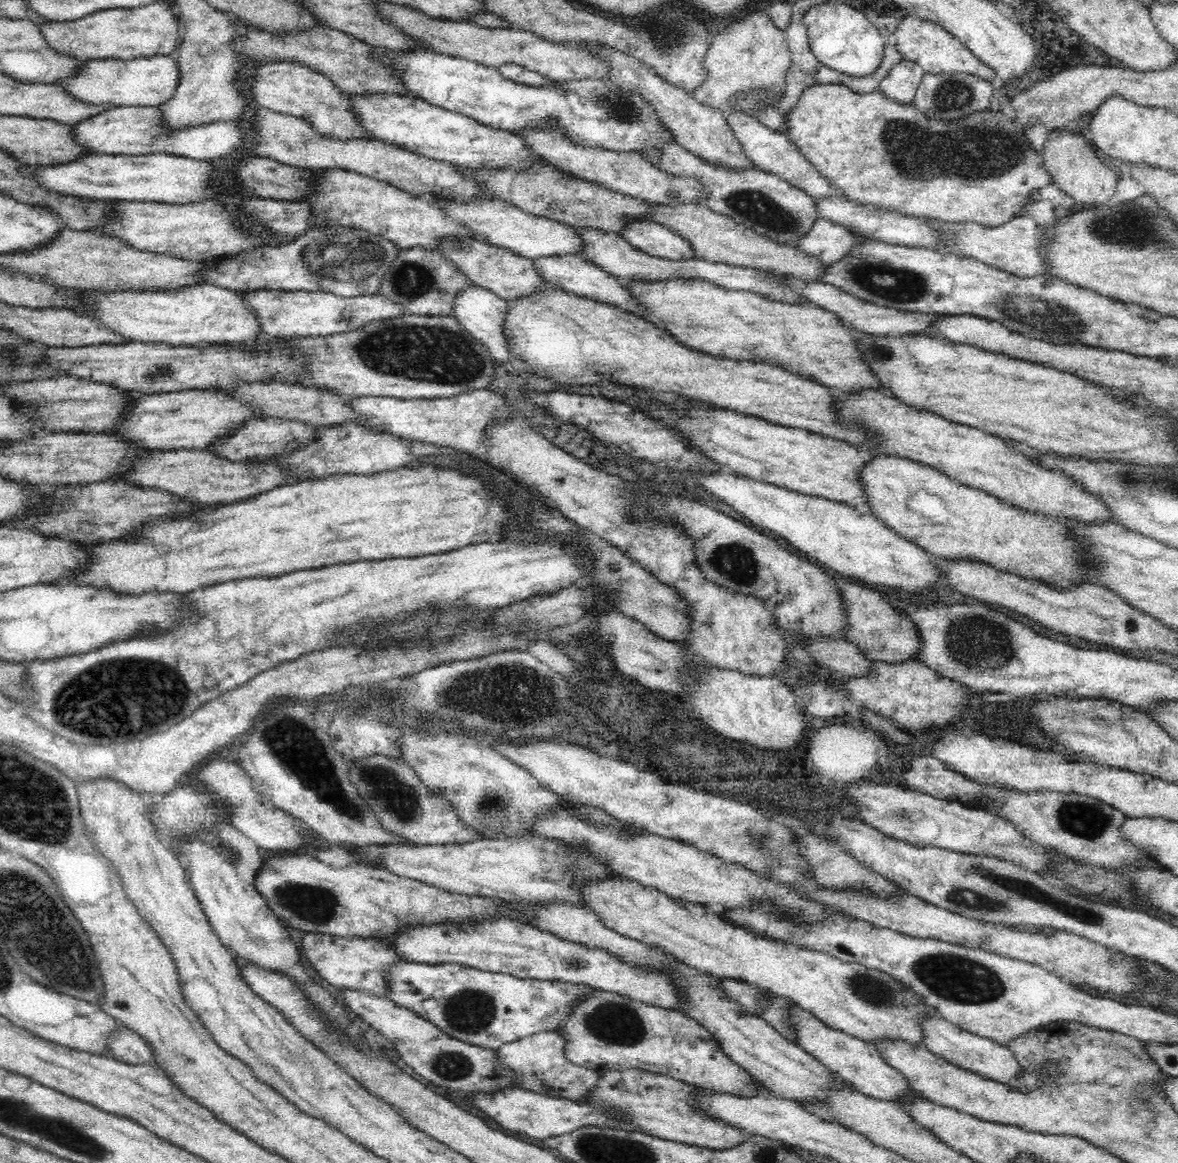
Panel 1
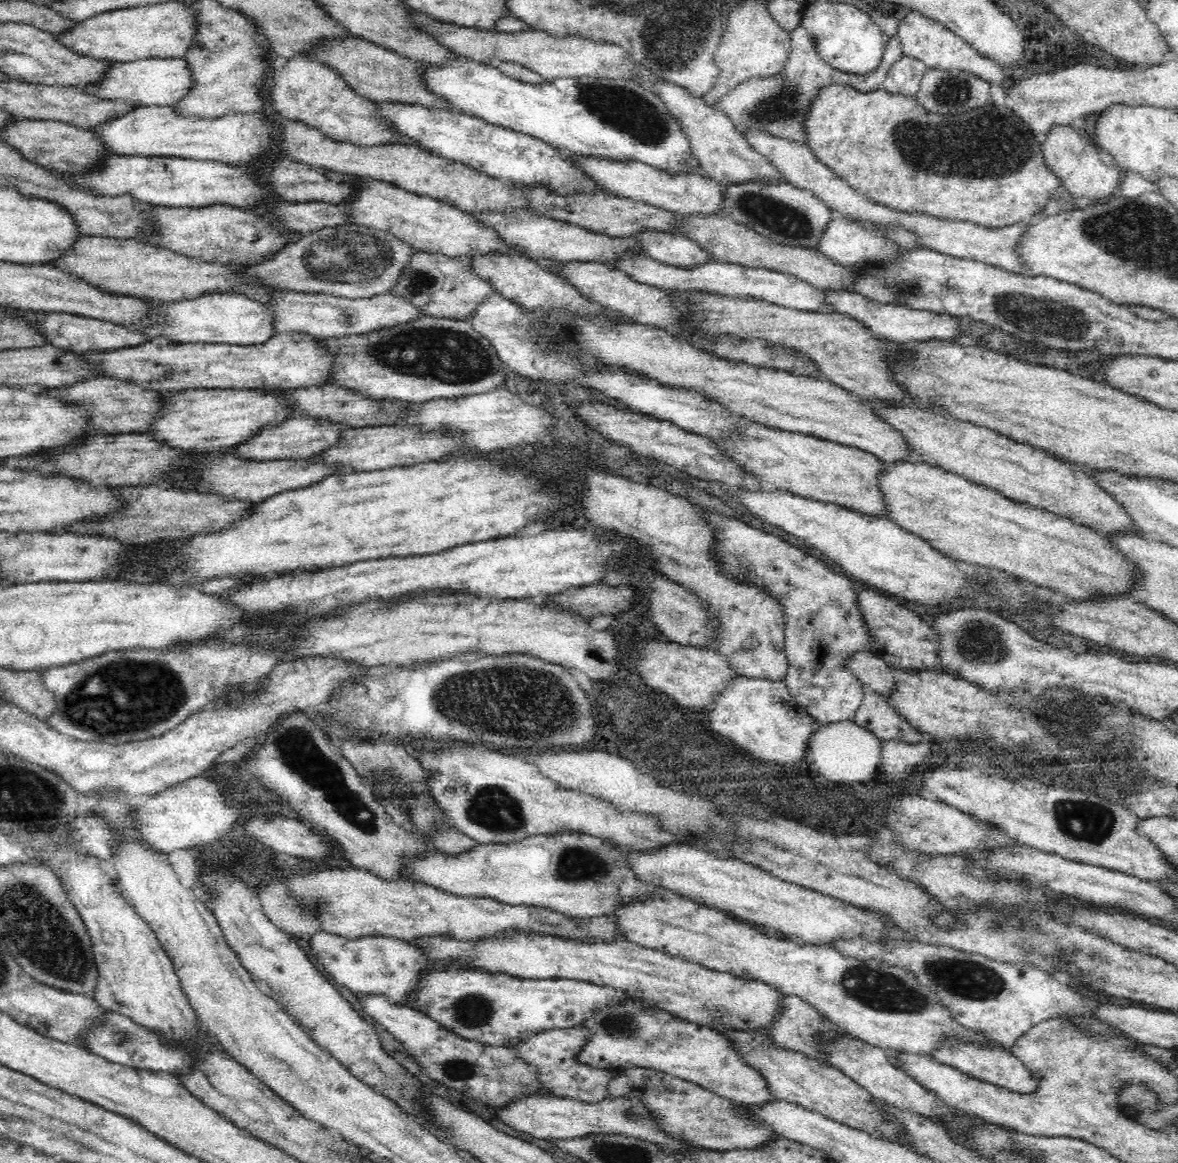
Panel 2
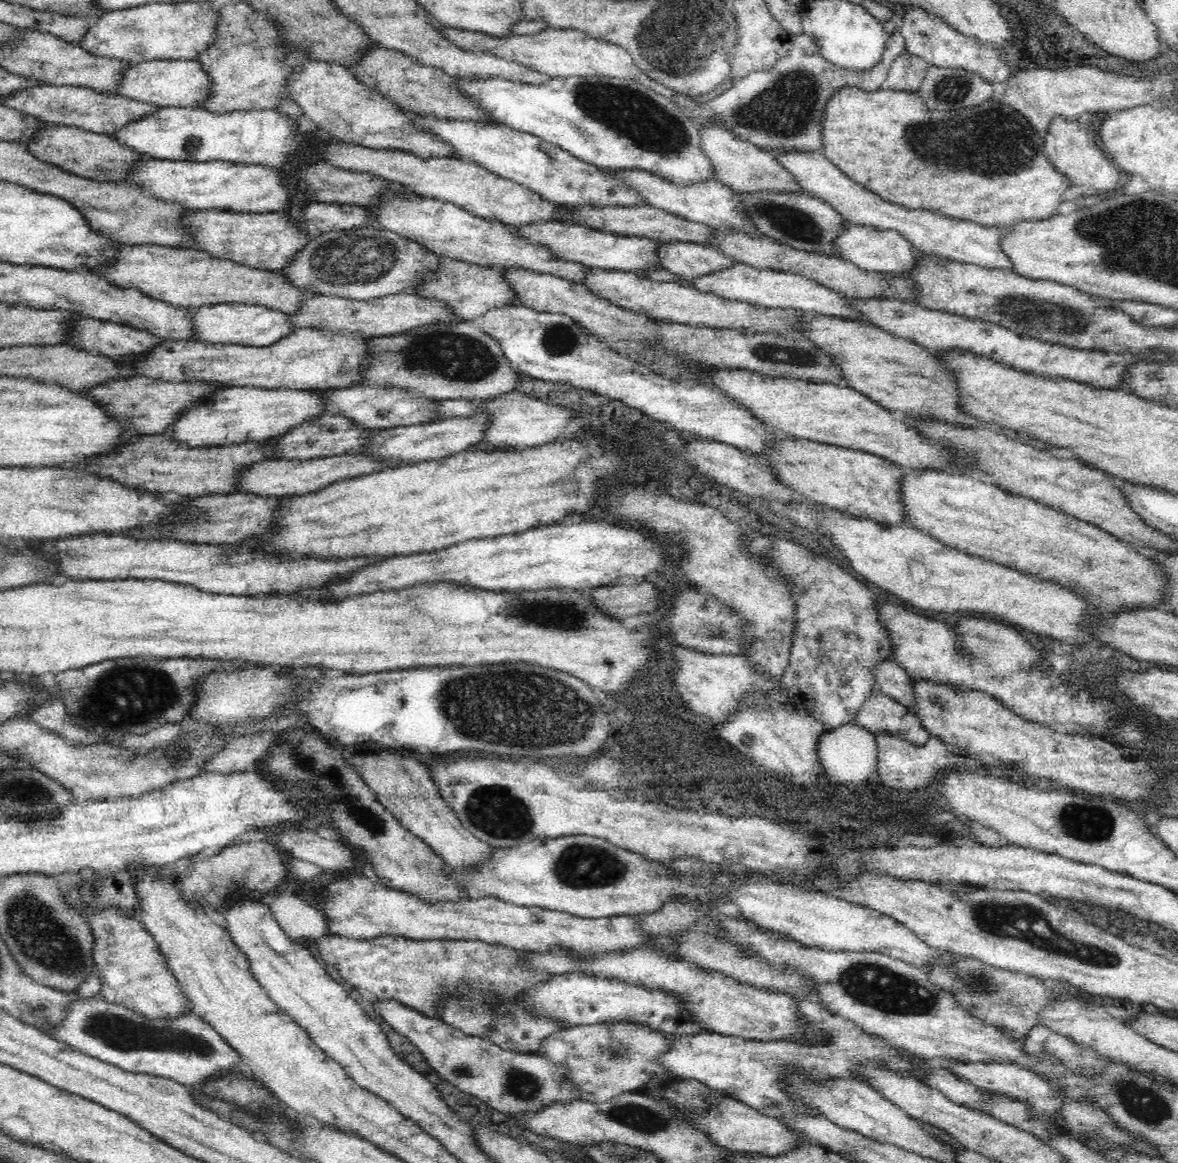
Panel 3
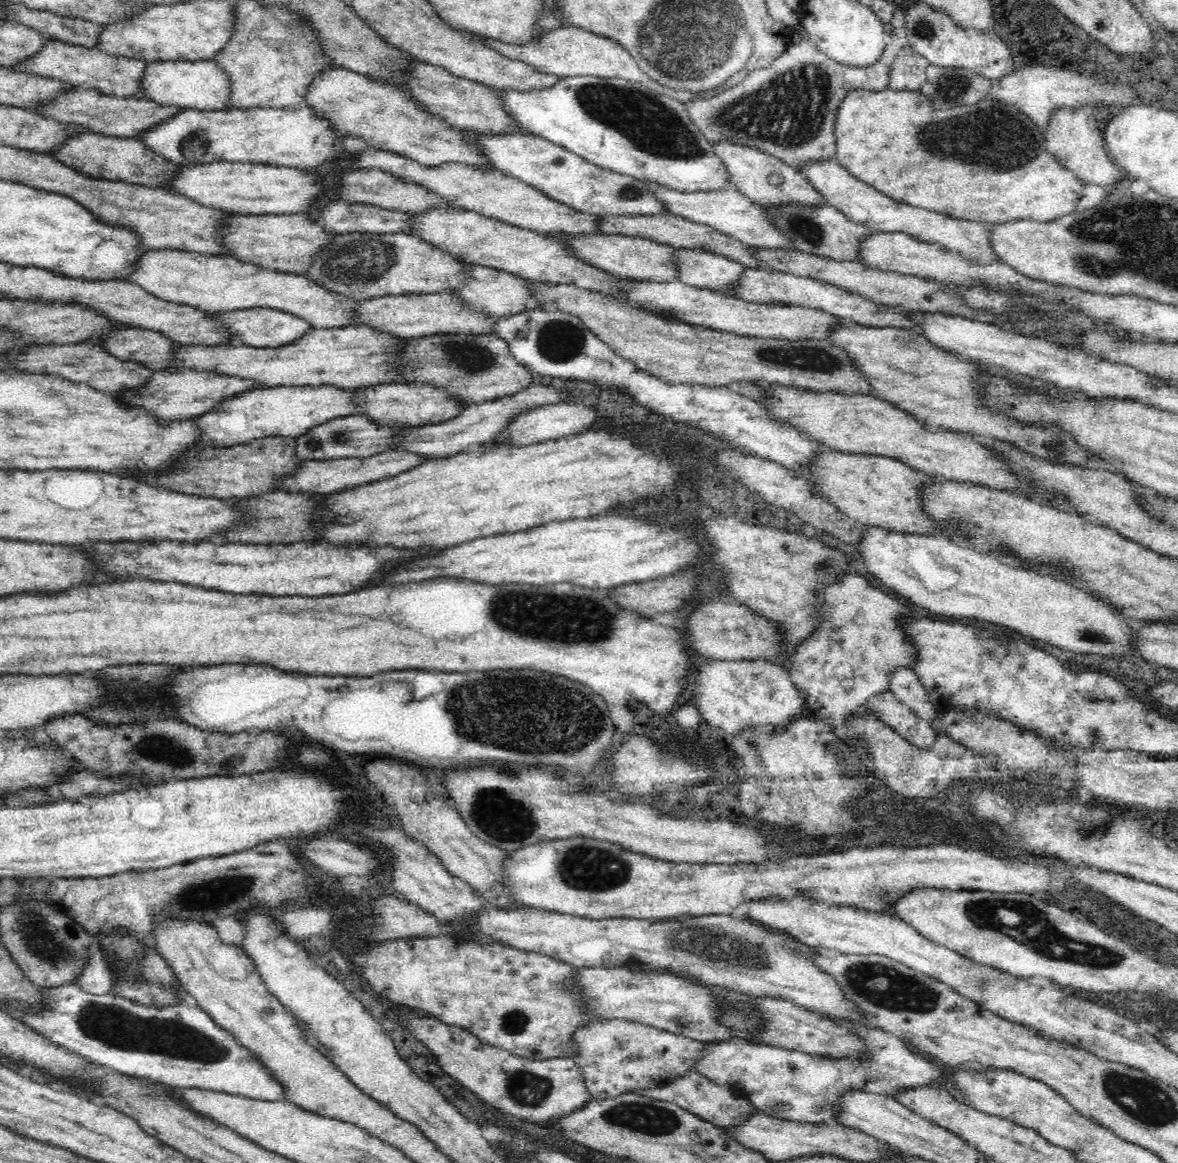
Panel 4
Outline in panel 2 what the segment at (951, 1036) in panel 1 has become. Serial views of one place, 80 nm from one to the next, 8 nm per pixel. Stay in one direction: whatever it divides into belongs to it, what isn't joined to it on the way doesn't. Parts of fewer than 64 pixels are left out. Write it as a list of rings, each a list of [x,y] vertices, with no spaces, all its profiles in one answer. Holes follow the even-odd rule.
[[[955,1043],[934,1053],[936,1063],[946,1065],[962,1072],[982,1083],[994,1085],[1006,1089],[1012,1093],[1020,1095],[1032,1095],[1040,1090],[1040,1082],[1032,1076],[1032,1072],[1024,1066],[1022,1060],[1014,1057],[1009,1050],[1005,1049],[986,1049],[986,1047],[970,1047],[970,1045],[960,1045]]]

